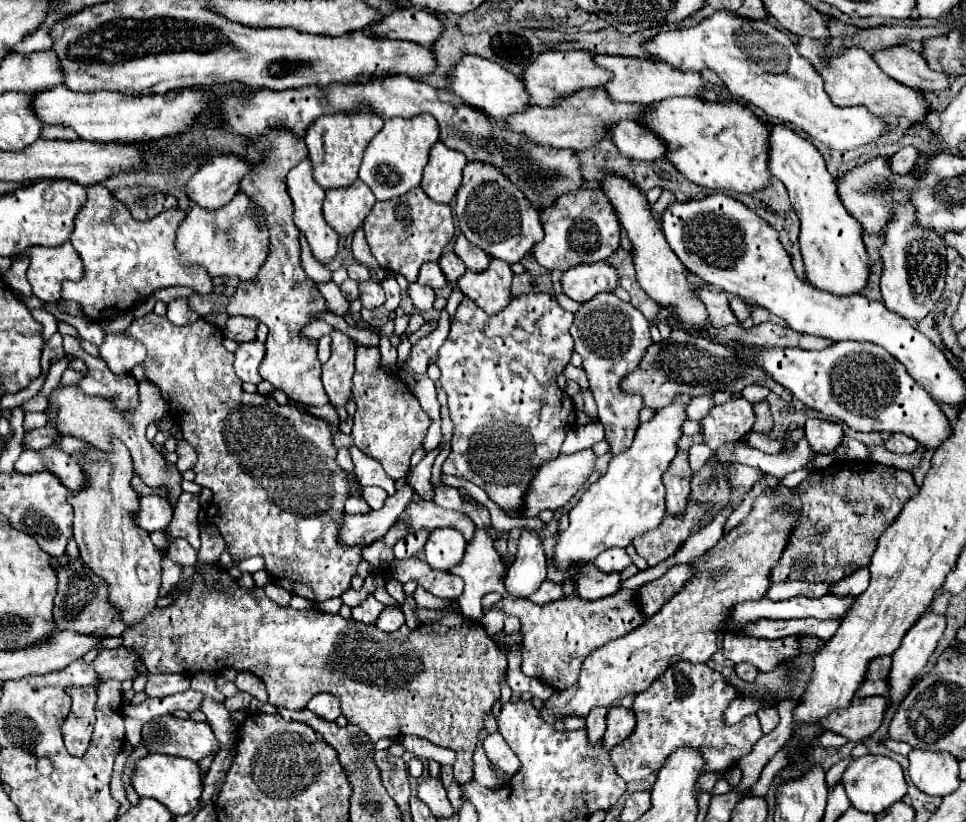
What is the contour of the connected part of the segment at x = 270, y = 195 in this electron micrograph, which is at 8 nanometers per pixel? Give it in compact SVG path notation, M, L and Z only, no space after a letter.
M269 133L269 137L255 137L249 143L247 149L247 161L253 165L253 171L243 177L241 181L241 191L247 193L253 203L263 207L265 215L265 225L269 229L269 257L265 265L259 269L257 277L251 283L239 283L235 293L229 299L227 313L229 315L245 315L245 317L257 317L261 323L269 327L269 337L267 337L267 355L263 363L259 365L259 375L269 381L275 389L283 389L289 399L301 401L305 405L327 405L327 393L321 383L321 363L317 359L317 341L301 337L301 329L311 321L311 315L325 311L325 299L321 293L315 289L315 283L305 275L301 263L299 263L299 229L293 223L293 203L285 187L285 175L289 169L293 169L299 161L307 159L307 145L303 141L297 141L291 133Z

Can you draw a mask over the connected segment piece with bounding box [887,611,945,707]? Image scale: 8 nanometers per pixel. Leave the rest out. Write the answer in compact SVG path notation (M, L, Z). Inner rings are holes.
M927 611L927 613L921 615L921 619L917 621L917 625L913 625L913 629L905 635L901 647L893 653L891 673L889 673L889 677L887 677L887 681L889 681L889 683L887 683L887 685L889 685L889 699L891 699L891 701L887 703L887 707L891 707L893 703L903 701L903 697L911 691L915 677L917 677L917 675L923 671L923 667L927 665L927 659L929 659L929 655L935 651L937 641L941 639L943 631L945 631L945 617Z

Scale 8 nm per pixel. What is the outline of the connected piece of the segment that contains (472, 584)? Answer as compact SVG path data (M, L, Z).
M485 507L477 509L477 513L467 513L471 517L471 521L475 523L476 532L474 538L468 543L465 555L461 561L461 565L457 569L453 569L453 573L461 575L461 579L464 581L464 590L459 599L456 601L459 603L461 614L467 619L473 619L473 621L480 621L483 617L483 609L481 600L483 595L487 591L497 591L497 593L503 593L503 579L505 579L505 567L503 567L503 561L501 561L501 555L495 551L494 541L487 534L487 529L491 527L491 519L489 519L489 511Z

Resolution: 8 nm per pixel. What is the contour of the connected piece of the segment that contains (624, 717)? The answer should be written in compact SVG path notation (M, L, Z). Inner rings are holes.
M609 707L607 711L607 731L603 735L605 749L613 749L623 739L627 739L635 729L635 711L625 707Z

